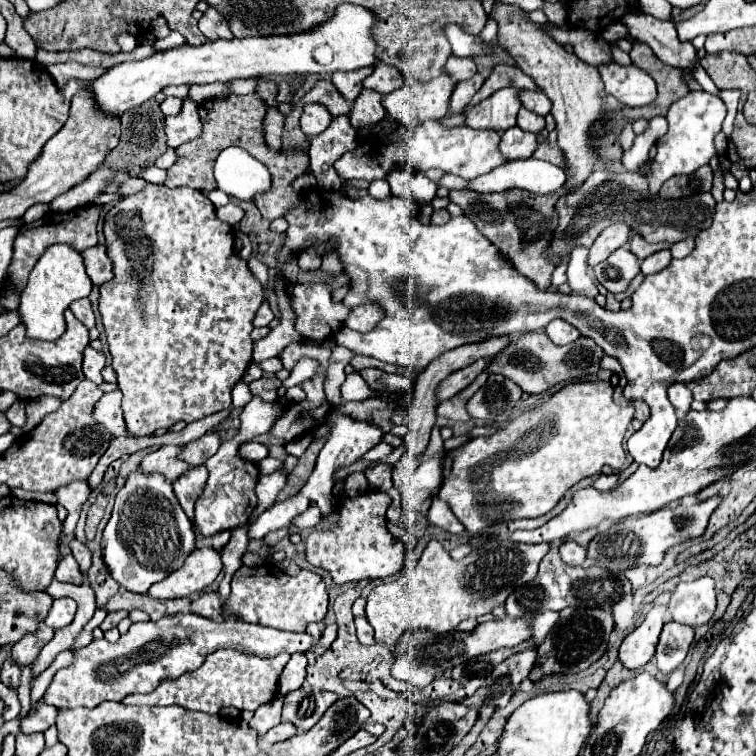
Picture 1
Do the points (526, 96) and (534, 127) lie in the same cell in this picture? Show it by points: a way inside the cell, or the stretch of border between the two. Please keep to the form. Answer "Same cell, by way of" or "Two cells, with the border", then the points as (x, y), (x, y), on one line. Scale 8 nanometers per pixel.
Two cells, with the border (522, 106), (529, 109), (529, 111), (533, 111), (533, 113), (538, 113), (539, 115), (542, 115), (545, 118)

